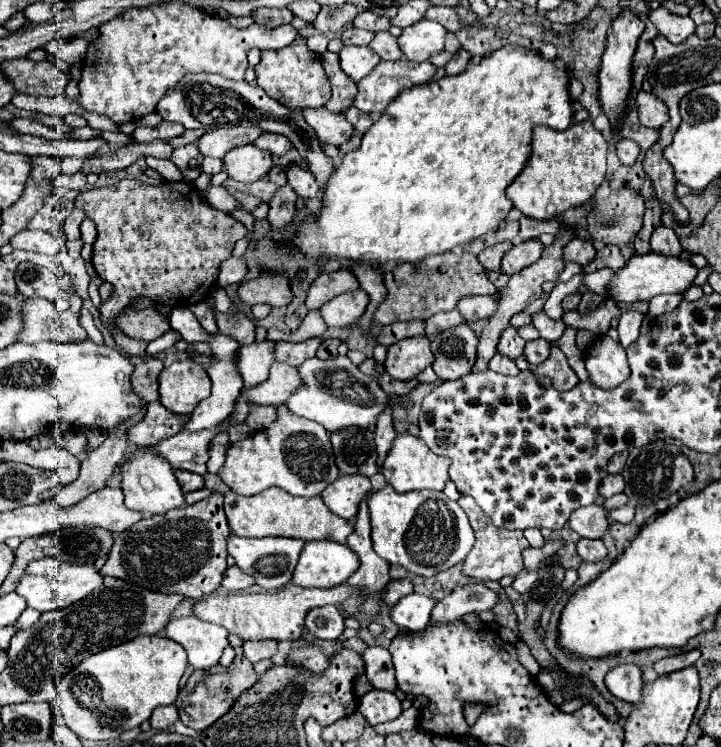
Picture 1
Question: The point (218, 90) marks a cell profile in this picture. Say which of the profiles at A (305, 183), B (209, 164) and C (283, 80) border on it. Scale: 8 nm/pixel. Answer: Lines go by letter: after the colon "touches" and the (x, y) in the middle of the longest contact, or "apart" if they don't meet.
A: touches (313, 176)
B: apart
C: touches (277, 100)

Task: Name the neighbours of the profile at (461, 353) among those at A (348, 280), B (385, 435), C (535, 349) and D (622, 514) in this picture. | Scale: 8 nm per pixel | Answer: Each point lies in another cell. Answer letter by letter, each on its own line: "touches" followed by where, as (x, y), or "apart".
A: apart
B: apart
C: apart
D: apart

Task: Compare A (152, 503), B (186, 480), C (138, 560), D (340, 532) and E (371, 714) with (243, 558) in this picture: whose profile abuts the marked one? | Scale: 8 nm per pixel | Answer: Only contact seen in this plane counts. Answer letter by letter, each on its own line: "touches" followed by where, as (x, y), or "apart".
A: apart
B: apart
C: touches (226, 543)
D: touches (268, 536)
E: apart

